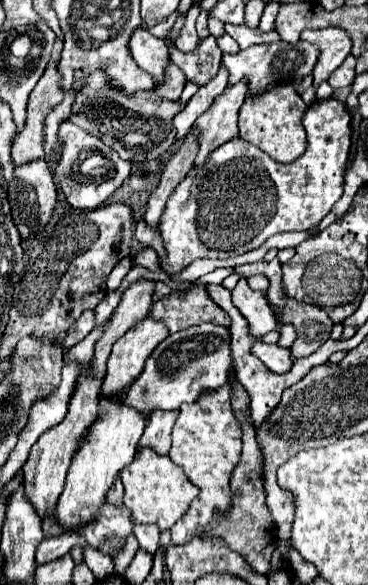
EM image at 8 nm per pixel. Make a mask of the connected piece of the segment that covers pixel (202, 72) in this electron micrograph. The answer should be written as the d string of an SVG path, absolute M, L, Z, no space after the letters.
M169 31L164 39L169 48L171 62L177 64L187 74L189 82L195 82L199 86L209 82L211 76L217 74L217 70L221 66L221 56L223 56L223 52L219 50L215 38L207 36L197 46L197 50L193 50L191 54L183 54L175 46L172 46L170 34L171 32Z

